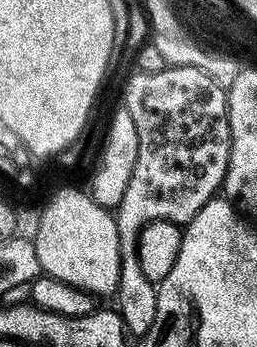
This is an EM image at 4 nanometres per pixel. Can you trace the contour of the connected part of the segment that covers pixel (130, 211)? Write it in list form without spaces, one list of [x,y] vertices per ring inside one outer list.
[[[166,64],[163,71],[137,71],[134,74],[125,85],[123,108],[135,122],[135,131],[139,134],[139,155],[135,158],[135,171],[131,171],[127,192],[123,194],[123,199],[115,210],[119,231],[119,283],[115,294],[115,308],[123,319],[126,330],[147,331],[151,323],[155,323],[157,285],[151,279],[147,279],[147,275],[143,275],[143,267],[139,267],[139,235],[143,227],[156,221],[170,221],[184,227],[206,203],[218,196],[225,183],[233,140],[226,90],[207,71],[197,66]]]

